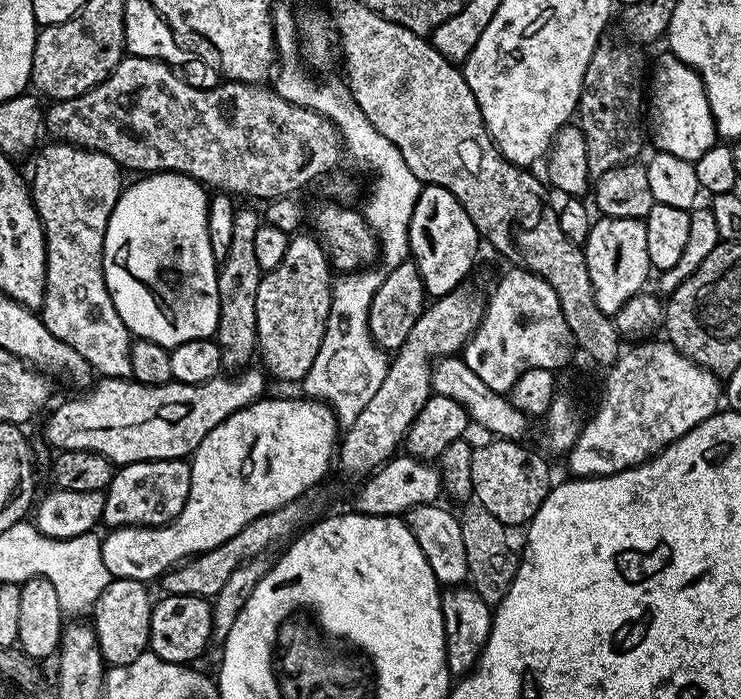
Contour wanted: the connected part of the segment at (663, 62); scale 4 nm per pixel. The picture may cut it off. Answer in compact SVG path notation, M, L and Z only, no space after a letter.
M664 54L653 68L651 65L650 87L646 92L646 128L651 143L653 140L659 151L689 161L706 154L718 142L716 120L708 105L702 78L690 65L671 54Z

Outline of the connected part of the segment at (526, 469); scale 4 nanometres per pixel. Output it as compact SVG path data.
M489 439L489 444L473 447L471 477L475 503L482 505L498 522L506 526L527 525L538 514L542 502L554 487L554 479L548 473L548 464L536 452L523 448L524 444L515 440Z

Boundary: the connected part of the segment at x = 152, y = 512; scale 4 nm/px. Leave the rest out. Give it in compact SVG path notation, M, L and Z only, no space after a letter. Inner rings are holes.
M147 460L117 467L110 486L104 492L105 529L158 528L182 514L186 498L190 494L192 466L183 460Z

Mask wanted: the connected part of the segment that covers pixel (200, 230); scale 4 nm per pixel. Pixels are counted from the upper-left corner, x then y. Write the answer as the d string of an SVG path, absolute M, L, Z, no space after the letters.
M154 172L141 175L137 180L140 180L137 184L130 185L129 183L123 189L106 226L106 234L104 235L104 272L110 298L118 310L122 322L125 323L133 337L149 340L169 350L182 346L182 342L207 340L215 337L218 314L220 313L220 291L216 281L218 262L210 250L210 230L208 229L209 193L206 191L205 185L198 183L191 176L185 176L183 172Z

